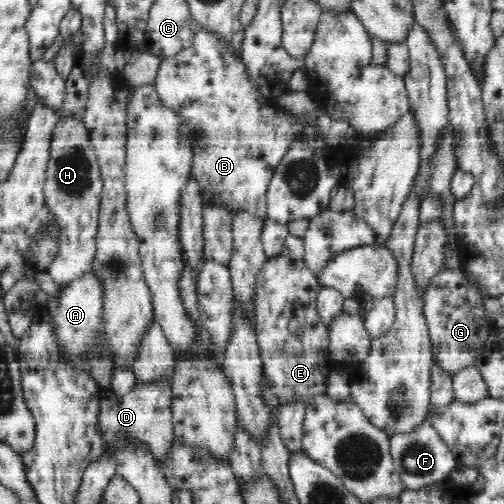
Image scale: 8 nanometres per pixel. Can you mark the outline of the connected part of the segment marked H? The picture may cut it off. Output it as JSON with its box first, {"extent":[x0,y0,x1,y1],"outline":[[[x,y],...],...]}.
{"extent":[43,116,103,286],"outline":[[[59,116],[57,128],[53,131],[49,162],[47,165],[46,181],[43,188],[45,203],[53,214],[56,223],[60,224],[61,248],[56,259],[48,268],[52,280],[61,286],[79,280],[93,270],[93,262],[97,252],[96,242],[99,224],[100,198],[103,189],[103,176],[98,165],[88,129],[80,117]]]}

